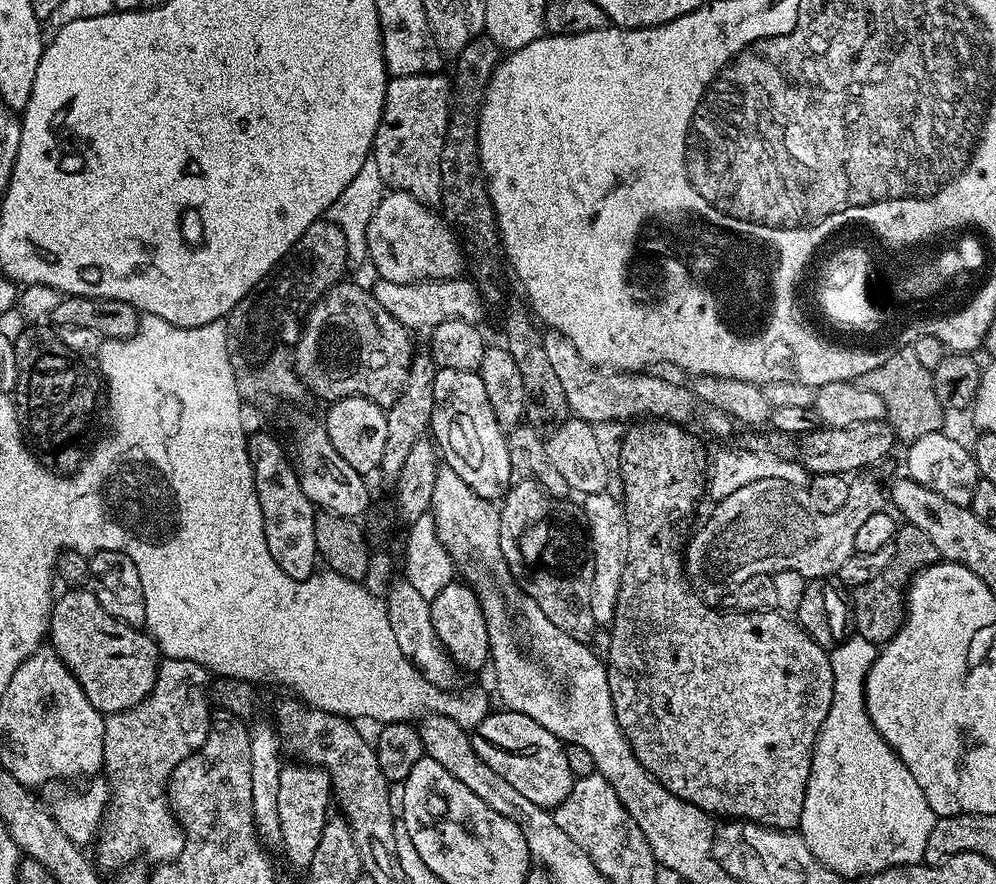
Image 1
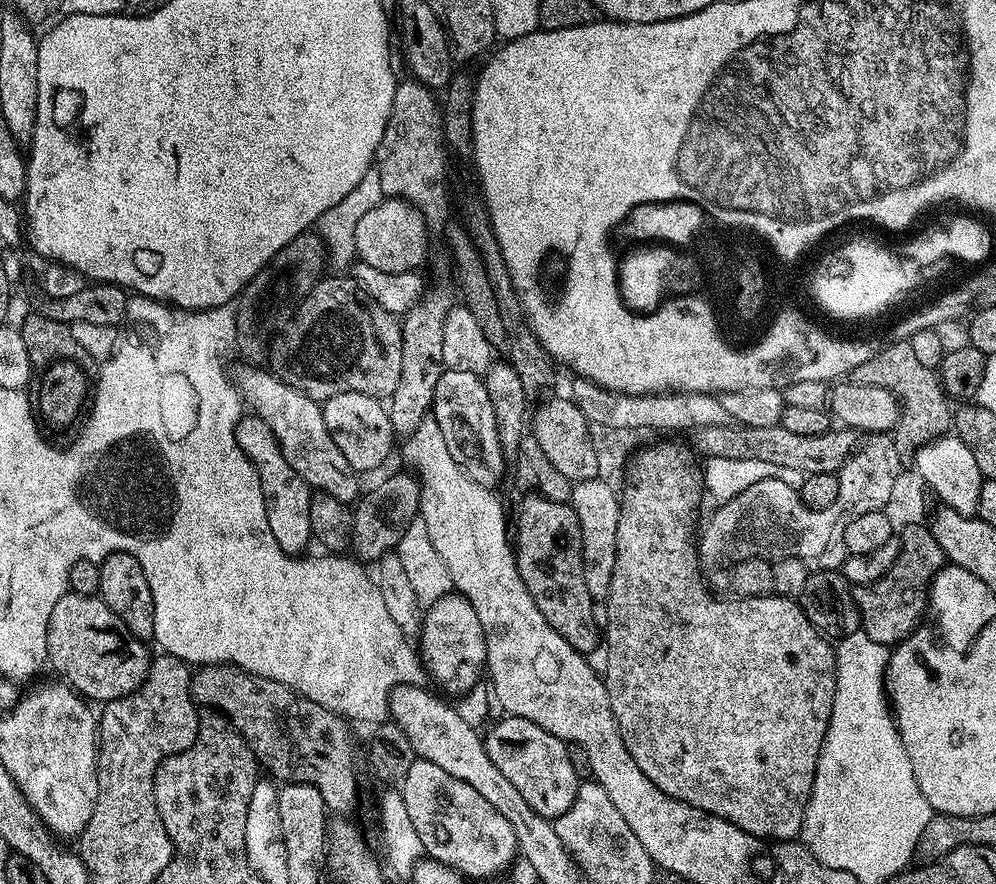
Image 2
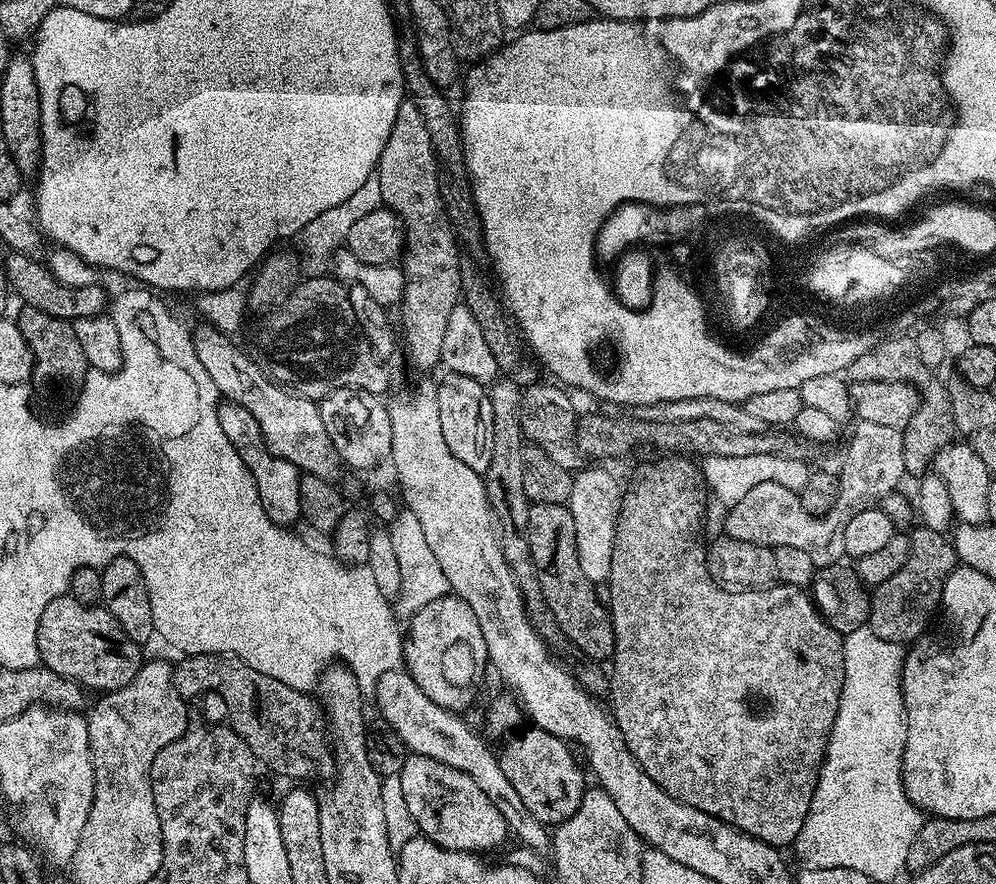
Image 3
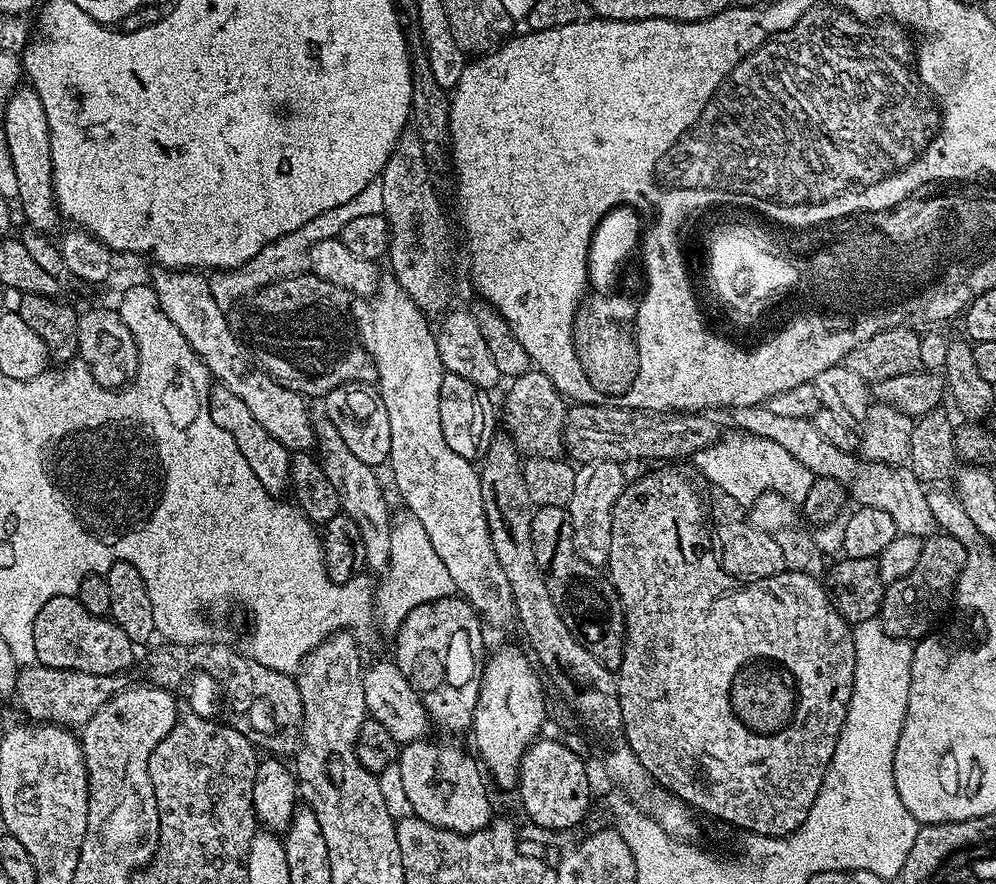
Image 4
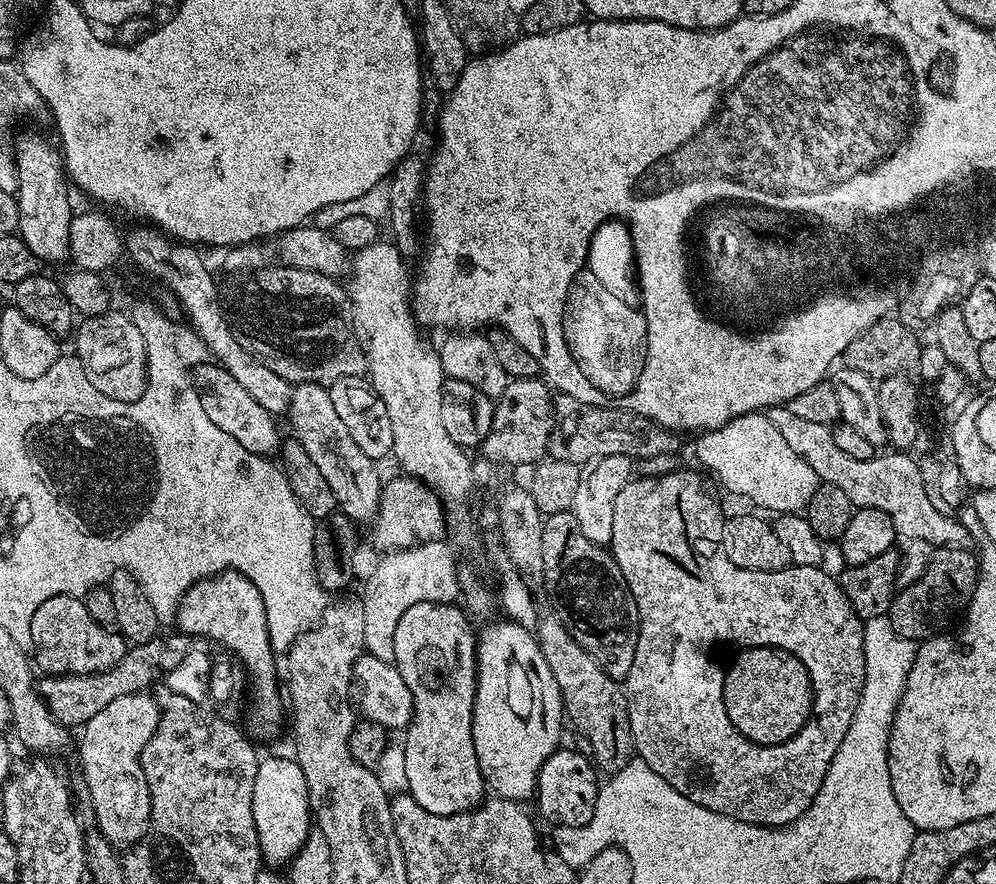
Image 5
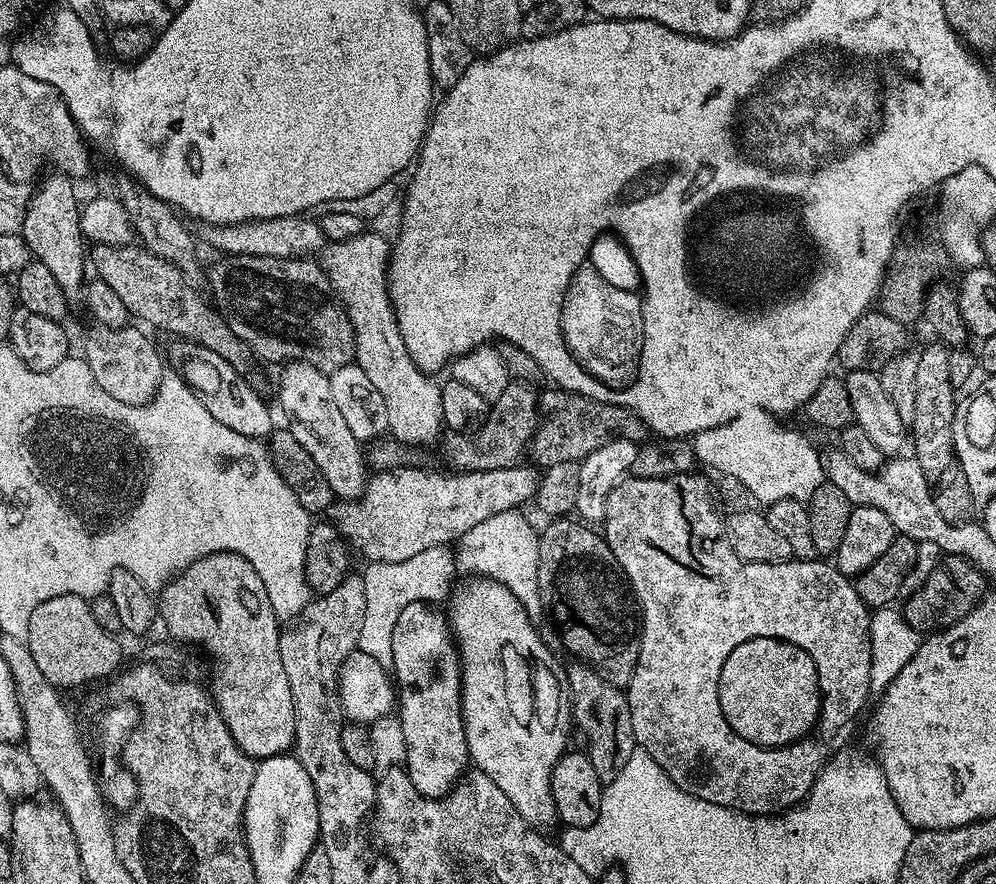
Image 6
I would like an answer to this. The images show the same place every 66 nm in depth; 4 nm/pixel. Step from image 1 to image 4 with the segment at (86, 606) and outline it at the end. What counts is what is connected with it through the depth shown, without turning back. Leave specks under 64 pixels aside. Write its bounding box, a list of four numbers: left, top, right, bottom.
[34,596,134,675]

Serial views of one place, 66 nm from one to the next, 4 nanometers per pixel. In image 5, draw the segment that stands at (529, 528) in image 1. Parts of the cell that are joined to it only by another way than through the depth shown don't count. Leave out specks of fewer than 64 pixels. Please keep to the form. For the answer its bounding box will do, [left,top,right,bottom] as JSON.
[542,510,640,682]

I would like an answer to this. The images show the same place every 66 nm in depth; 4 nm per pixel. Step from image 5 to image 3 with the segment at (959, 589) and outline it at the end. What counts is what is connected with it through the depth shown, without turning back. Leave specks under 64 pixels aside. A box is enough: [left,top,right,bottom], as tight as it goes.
[867,526,958,646]

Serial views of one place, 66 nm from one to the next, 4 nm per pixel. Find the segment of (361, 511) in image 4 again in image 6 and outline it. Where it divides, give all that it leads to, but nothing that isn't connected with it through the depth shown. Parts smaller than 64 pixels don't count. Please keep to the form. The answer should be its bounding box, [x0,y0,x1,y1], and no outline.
[278,361,370,501]

